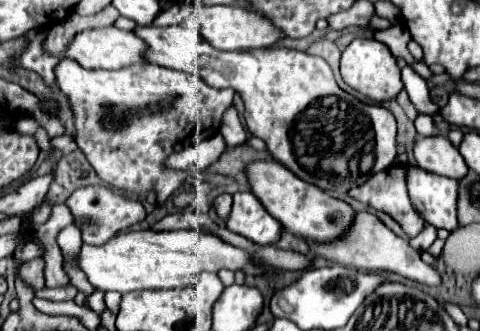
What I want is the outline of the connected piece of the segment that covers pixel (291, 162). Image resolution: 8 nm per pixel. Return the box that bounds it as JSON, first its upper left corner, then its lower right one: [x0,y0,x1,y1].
[134,27,396,193]

